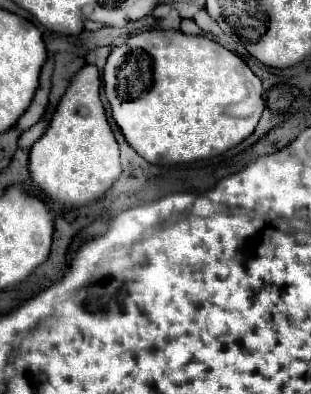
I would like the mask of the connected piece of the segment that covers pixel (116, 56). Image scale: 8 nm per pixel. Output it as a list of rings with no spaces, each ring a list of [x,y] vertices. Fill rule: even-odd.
[[[144,31],[130,37],[126,45],[112,49],[102,77],[112,117],[126,143],[152,165],[168,167],[218,157],[250,137],[264,111],[262,83],[238,55],[206,37],[192,37],[180,31]],[[128,71],[144,71],[144,75],[152,79],[136,99],[124,99],[124,95],[120,95],[120,75],[128,75]]]

